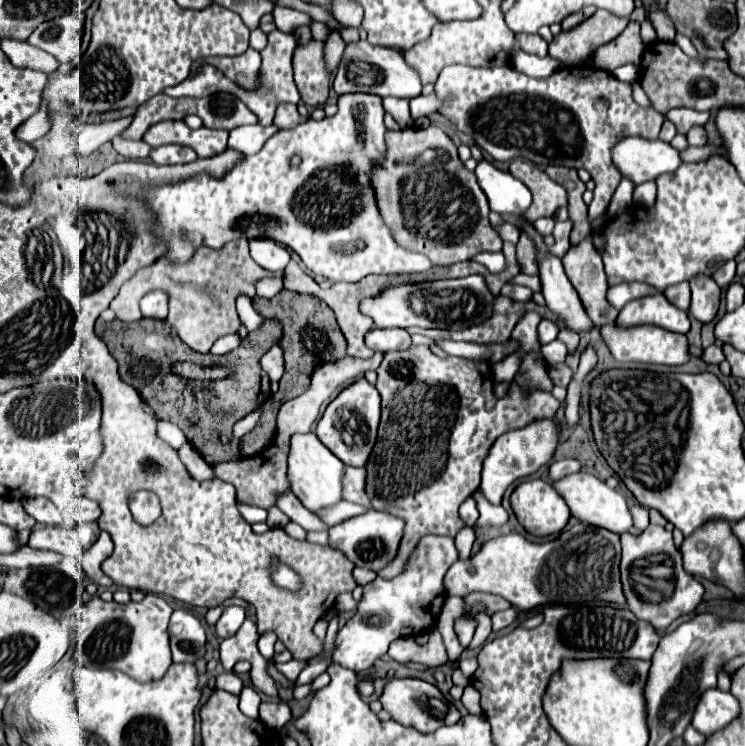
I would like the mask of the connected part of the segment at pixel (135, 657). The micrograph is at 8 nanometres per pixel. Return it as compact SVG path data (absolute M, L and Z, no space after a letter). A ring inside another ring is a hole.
M146 594L142 602L104 602L92 596L90 602L80 606L76 624L76 652L74 662L88 668L112 668L126 672L138 682L152 682L166 674L172 664L168 642L168 620L172 608L158 594Z

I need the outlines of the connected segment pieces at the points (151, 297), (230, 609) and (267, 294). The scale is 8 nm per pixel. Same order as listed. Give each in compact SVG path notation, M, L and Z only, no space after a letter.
M150 292L140 300L142 316L146 318L166 318L168 316L168 298L164 292Z
M226 606L220 620L216 622L216 634L220 638L228 638L232 634L236 634L236 630L242 626L244 622L244 610L240 606Z
M283 278L262 279L256 284L257 295L266 299L274 297L283 289Z

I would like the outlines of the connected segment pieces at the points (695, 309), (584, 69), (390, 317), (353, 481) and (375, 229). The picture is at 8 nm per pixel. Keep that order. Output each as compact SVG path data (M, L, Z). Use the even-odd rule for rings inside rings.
M696 276L690 280L692 300L688 314L700 320L702 324L712 322L720 308L720 288L710 276Z
M446 66L434 94L444 104L438 114L470 138L494 160L510 162L514 158L530 160L538 166L562 164L568 168L586 168L596 184L588 218L598 218L610 204L622 176L610 160L610 148L626 136L658 138L664 118L642 108L632 98L632 88L612 74L594 66L568 66L548 78L530 78L514 68L468 68ZM606 98L610 108L596 110L594 102Z
M466 276L456 280L424 280L404 286L392 286L382 290L378 296L366 298L360 304L360 312L374 320L376 328L446 328L464 330L484 322L492 316L494 296L486 288L482 276Z
M346 466L342 474L342 500L360 504L360 506L370 506L370 500L364 492L364 468L354 468Z
M362 92L342 94L338 96L338 112L334 116L320 122L308 118L290 130L278 130L258 154L246 156L246 160L232 168L222 180L200 174L178 184L154 188L132 184L128 188L136 190L138 196L158 214L156 236L168 242L168 252L164 256L172 262L188 262L200 244L222 248L222 244L244 236L248 240L270 238L292 248L310 272L324 276L330 282L358 282L368 274L426 272L432 268L432 262L422 254L398 248L376 208L370 170L384 154L384 132L382 98ZM292 156L300 156L300 164L292 166Z

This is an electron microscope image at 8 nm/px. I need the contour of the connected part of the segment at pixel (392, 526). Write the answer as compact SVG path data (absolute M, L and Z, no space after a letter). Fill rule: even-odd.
M368 510L360 516L348 518L328 530L328 546L344 552L348 560L352 560L356 566L370 568L374 572L382 570L394 556L402 538L402 528L404 522L388 512L378 512L378 510Z

